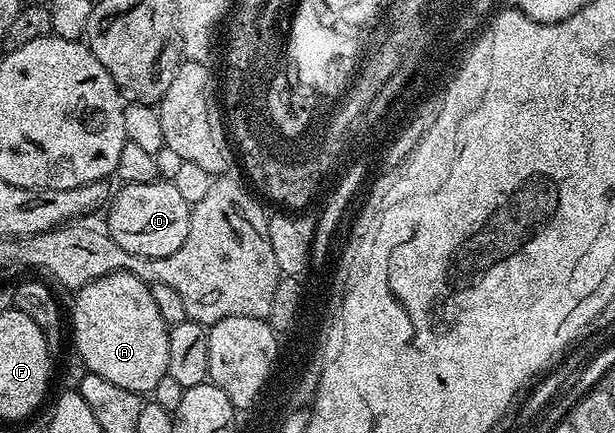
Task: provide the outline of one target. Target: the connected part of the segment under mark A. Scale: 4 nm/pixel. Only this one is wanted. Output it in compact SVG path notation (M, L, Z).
M114 272L108 276L102 276L97 278L93 282L89 282L84 288L78 289L74 293L75 305L71 308L71 316L69 312L69 332L75 335L75 348L77 352L69 353L63 360L61 366L61 374L57 376L57 380L60 380L60 387L66 391L76 391L83 378L85 378L88 372L93 374L101 374L101 378L106 378L108 382L113 382L116 386L121 386L124 390L130 392L138 392L140 394L150 394L157 386L157 382L161 382L161 378L167 375L167 367L169 366L169 325L165 322L165 318L161 318L161 310L157 310L157 302L153 302L153 294L151 293L151 285L146 284L141 278L137 278L133 274L128 272Z

